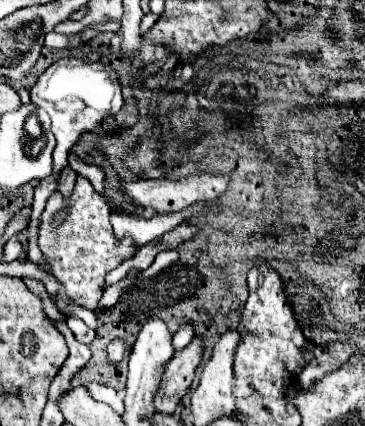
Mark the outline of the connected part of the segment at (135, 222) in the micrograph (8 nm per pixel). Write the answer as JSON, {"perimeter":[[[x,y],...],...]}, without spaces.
{"perimeter":[[[200,202],[200,204],[188,206],[180,212],[154,214],[150,218],[136,216],[136,214],[128,216],[128,214],[112,212],[110,222],[114,226],[114,232],[116,232],[118,240],[120,240],[120,236],[132,236],[132,244],[136,244],[136,248],[142,248],[152,240],[160,240],[164,236],[164,232],[170,232],[172,228],[176,228],[186,216],[192,216],[194,212],[200,212],[204,208],[204,204],[210,204],[210,202]]]}

